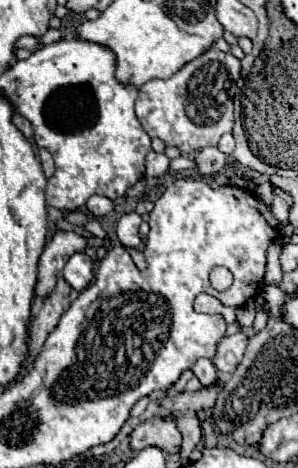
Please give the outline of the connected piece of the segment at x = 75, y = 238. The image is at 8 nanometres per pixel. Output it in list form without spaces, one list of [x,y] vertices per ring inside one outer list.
[[[57,231],[53,239],[45,245],[45,251],[39,259],[39,279],[37,279],[37,295],[45,297],[55,287],[57,273],[65,267],[67,259],[73,253],[83,251],[87,245],[87,239],[83,235],[77,235],[73,231]]]

